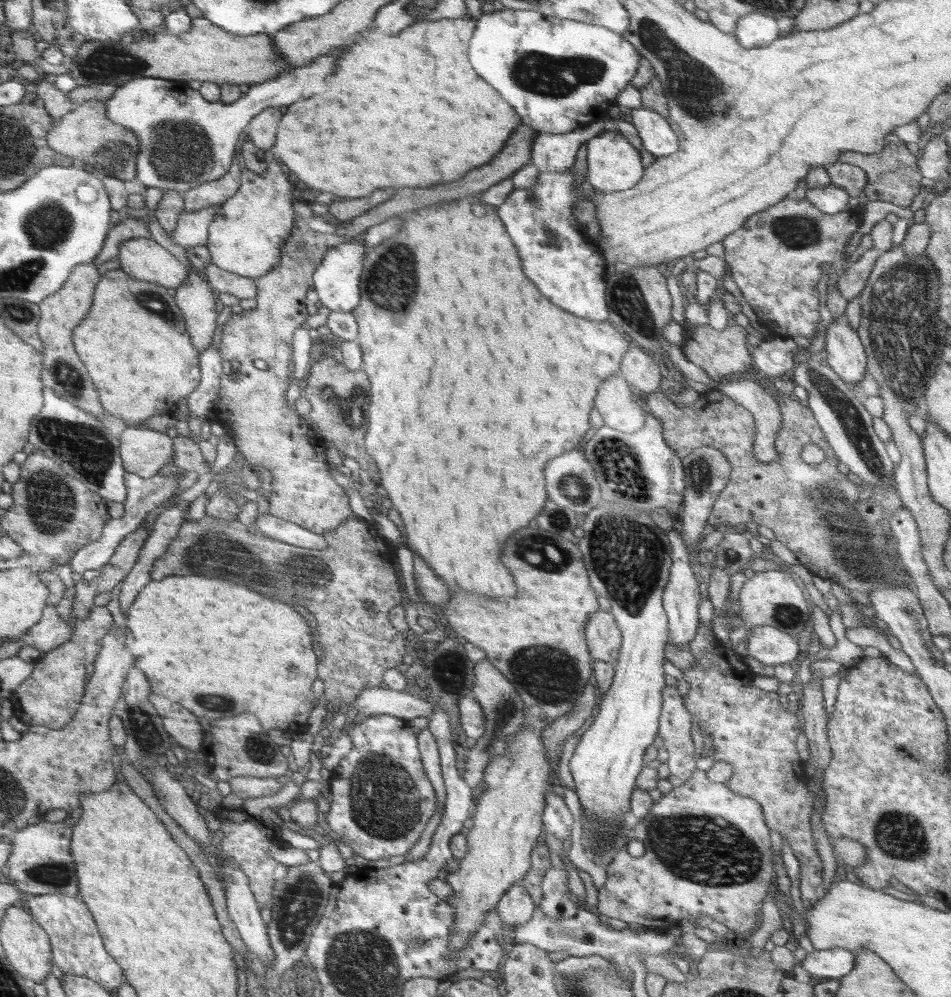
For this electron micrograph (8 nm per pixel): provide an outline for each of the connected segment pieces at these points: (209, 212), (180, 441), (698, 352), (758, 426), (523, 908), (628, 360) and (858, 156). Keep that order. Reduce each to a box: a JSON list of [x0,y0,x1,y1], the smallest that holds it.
[[167,206,218,248],[171,434,210,477],[682,321,752,381],[716,378,782,462],[495,881,536,944],[620,342,664,396],[837,133,925,208]]

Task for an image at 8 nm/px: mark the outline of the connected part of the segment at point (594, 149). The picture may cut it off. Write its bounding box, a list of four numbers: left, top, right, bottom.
[587,131,644,194]

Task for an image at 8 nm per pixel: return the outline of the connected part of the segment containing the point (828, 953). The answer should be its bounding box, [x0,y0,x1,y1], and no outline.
[801,948,855,981]

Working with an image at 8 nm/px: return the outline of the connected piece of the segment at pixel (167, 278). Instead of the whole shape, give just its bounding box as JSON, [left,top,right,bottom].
[118,238,189,289]

